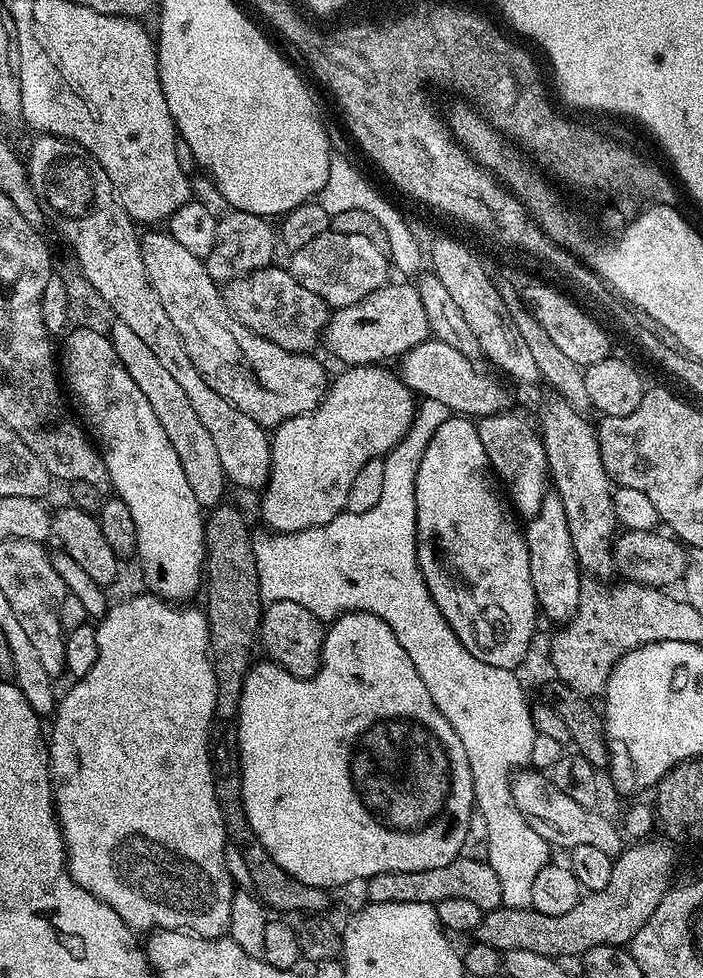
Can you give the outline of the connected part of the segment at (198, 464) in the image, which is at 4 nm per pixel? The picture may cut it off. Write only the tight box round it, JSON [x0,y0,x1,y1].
[108,321,228,510]

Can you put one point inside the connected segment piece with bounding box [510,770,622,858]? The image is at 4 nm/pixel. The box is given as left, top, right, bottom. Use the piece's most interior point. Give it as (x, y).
(561, 821)

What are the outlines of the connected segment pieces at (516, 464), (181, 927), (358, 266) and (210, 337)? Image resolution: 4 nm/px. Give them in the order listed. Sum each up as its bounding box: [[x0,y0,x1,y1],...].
[[476,410,550,518],[46,594,234,938],[286,230,390,310],[140,230,330,430]]

